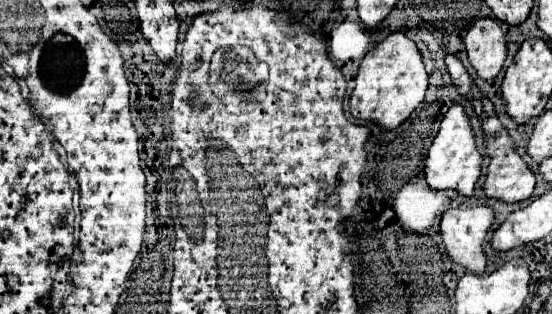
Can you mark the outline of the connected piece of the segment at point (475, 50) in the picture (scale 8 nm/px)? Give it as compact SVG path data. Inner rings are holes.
M492 17L478 19L468 29L464 43L476 73L486 81L492 81L506 61L506 35L498 21Z

